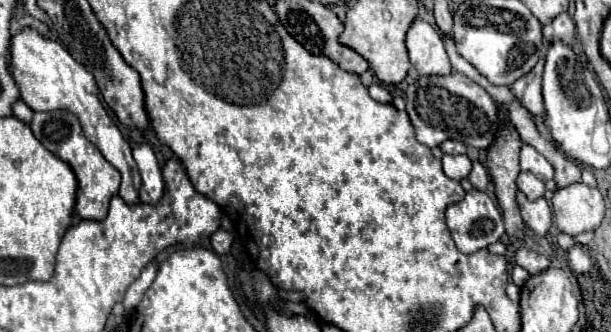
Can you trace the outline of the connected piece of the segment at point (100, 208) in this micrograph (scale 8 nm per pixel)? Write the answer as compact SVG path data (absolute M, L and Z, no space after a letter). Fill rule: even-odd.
M48 111L48 113L34 113L34 119L30 123L30 129L34 137L58 159L70 165L70 169L76 175L78 189L76 189L76 203L74 203L74 215L78 219L92 219L102 221L108 213L110 199L118 193L120 187L120 173L102 157L102 153L84 137L84 131L78 123L78 119L70 111Z

